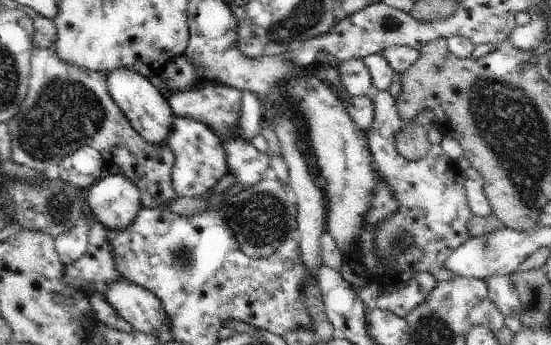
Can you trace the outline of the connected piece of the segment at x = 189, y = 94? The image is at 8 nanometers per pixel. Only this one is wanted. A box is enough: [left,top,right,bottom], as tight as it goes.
[168,82,269,188]

